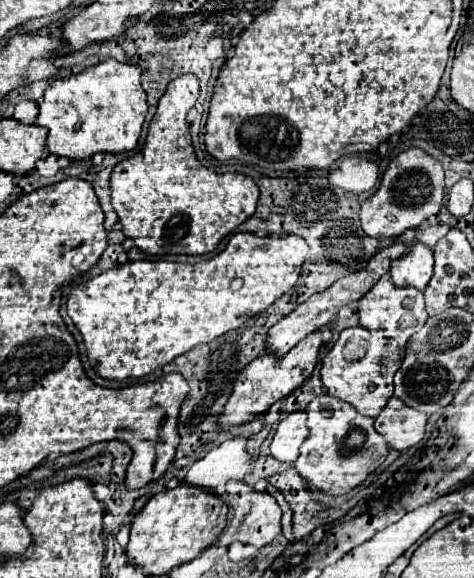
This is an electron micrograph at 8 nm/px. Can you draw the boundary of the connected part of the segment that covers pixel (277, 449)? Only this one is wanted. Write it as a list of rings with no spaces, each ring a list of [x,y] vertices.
[[[294,411],[290,413],[284,421],[278,423],[276,433],[272,437],[272,457],[284,463],[296,463],[300,445],[308,437],[308,427],[306,427],[306,413],[304,411]]]

